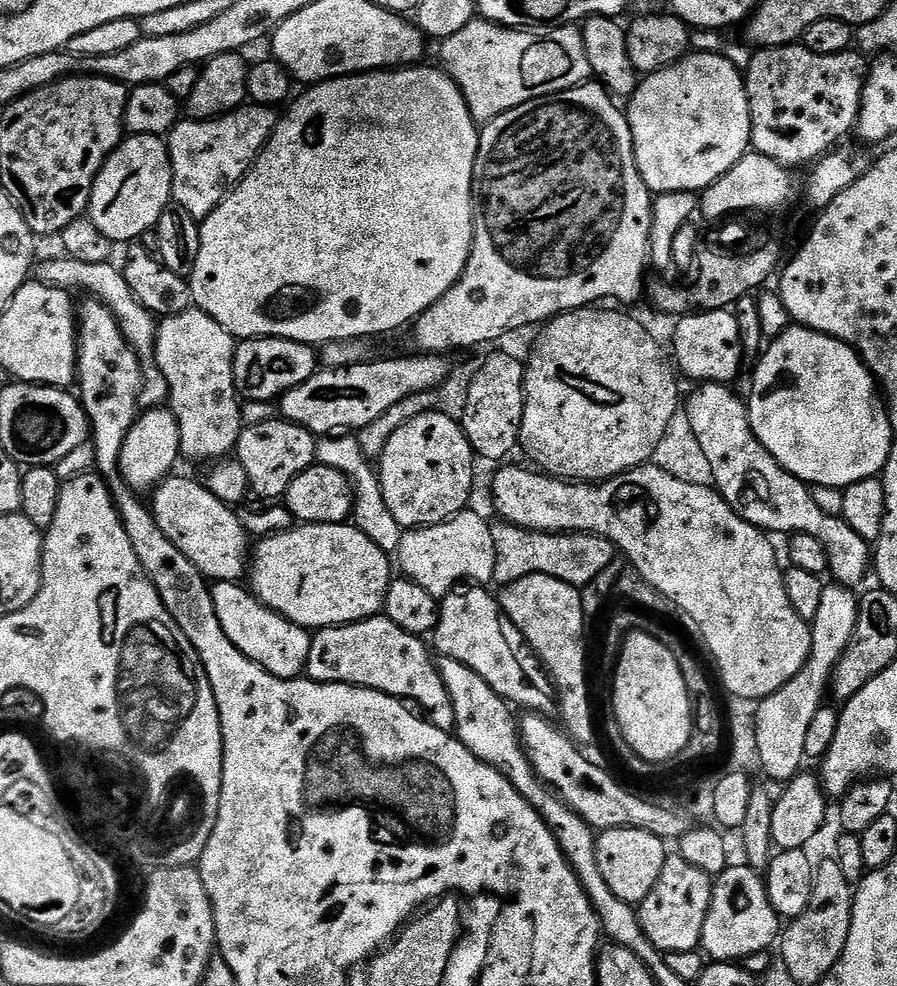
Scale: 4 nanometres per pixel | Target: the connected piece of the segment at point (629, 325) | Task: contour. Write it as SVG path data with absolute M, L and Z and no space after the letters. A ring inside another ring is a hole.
M589 306L576 308L573 312L564 312L561 316L553 316L543 325L540 337L532 348L532 357L526 360L524 370L524 417L520 427L520 444L528 451L528 456L533 460L537 469L543 470L547 475L555 476L569 482L603 482L613 476L621 476L631 468L638 468L641 464L649 463L652 455L662 441L670 426L670 418L681 407L680 388L676 385L677 373L673 365L664 361L664 352L656 345L656 340L635 320L624 312L607 312L604 306Z

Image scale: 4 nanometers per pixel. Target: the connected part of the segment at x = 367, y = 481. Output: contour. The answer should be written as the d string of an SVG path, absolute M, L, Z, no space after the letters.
M336 434L331 438L321 439L316 445L316 459L319 463L330 466L348 477L348 481L352 483L354 497L351 519L356 528L362 530L362 534L366 534L366 538L370 538L374 546L378 546L384 552L394 554L402 542L405 529L401 528L394 514L390 514L390 506L386 506L386 498L380 485L377 469L362 454L359 439L352 434Z

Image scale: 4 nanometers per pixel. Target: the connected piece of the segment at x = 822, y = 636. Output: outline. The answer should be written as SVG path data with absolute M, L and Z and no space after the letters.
M835 582L825 583L818 614L810 621L812 649L808 660L802 670L798 670L798 674L794 674L794 678L790 678L790 682L782 686L782 690L759 701L756 716L758 758L762 772L772 780L790 781L805 767L803 747L810 722L825 703L824 695L829 695L832 671L836 669L840 655L856 632L860 602L857 593L852 592L855 591L851 587Z

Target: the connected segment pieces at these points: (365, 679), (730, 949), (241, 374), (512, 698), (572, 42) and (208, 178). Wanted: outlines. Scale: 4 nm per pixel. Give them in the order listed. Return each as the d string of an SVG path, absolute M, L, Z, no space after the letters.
M383 614L369 616L357 624L321 628L312 638L306 676L319 684L355 684L357 688L373 688L408 702L417 700L438 730L452 732L456 727L454 706L450 694L446 694L437 661L424 643L421 637L402 630L402 626L394 626Z
M740 864L729 866L721 876L715 877L712 886L710 910L700 939L700 948L709 961L741 962L750 954L771 949L782 932L782 920L774 906L770 906L764 876L757 869Z
M278 336L241 339L232 362L236 391L245 401L275 401L281 394L310 379L318 368L316 360L318 364L317 349L310 344L299 344L297 340L282 340Z
M457 586L439 601L440 617L434 633L435 651L440 656L449 656L462 662L462 666L470 666L470 670L479 674L482 682L486 682L486 686L490 686L494 694L507 700L509 705L517 709L528 708L524 710L551 717L557 711L557 701L551 691L543 692L528 677L528 668L524 665L523 658L516 653L515 646L504 633L506 624L502 619L500 601L488 591L484 586Z
M473 18L465 28L443 41L443 71L464 95L473 120L487 122L543 96L579 88L592 76L586 58L584 33L576 26L552 26L547 30L502 28L483 18Z
M253 103L215 120L181 119L166 136L172 163L172 200L196 221L203 222L256 163L277 123L275 107Z

